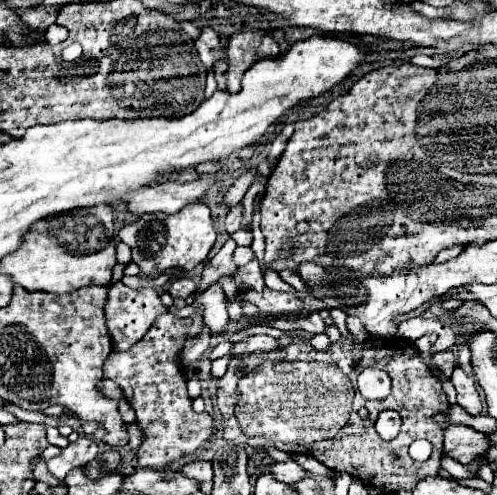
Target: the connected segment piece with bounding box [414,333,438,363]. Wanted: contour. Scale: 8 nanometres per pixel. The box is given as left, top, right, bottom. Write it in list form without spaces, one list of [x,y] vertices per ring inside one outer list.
[[[430,333],[430,335],[424,335],[424,337],[420,337],[420,339],[416,339],[414,341],[414,345],[416,345],[416,349],[420,351],[420,357],[428,363],[430,361],[430,347],[436,343],[436,339],[438,339],[438,335],[436,333]]]

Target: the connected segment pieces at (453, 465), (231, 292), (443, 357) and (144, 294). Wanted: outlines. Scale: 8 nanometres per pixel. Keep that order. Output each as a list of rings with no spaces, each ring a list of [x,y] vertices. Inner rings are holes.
[[[442,457],[442,467],[456,479],[466,479],[466,477],[474,477],[476,475],[476,469],[478,469],[478,463],[480,459],[476,459],[474,463],[470,465],[462,465],[458,461],[454,461],[452,457]]]
[[[225,275],[224,277],[221,277],[218,282],[222,285],[226,298],[233,300],[238,292],[237,285],[233,277]]]
[[[442,351],[442,353],[436,353],[432,359],[434,359],[434,361],[440,365],[440,369],[442,369],[442,371],[446,373],[446,377],[450,379],[450,377],[452,377],[454,367],[458,365],[458,363],[456,363],[454,353],[450,353],[450,351]]]
[[[114,283],[110,285],[108,291],[108,303],[106,303],[106,325],[108,325],[108,333],[110,339],[114,343],[116,351],[126,351],[130,349],[136,341],[140,341],[148,329],[154,325],[156,317],[166,313],[166,307],[160,301],[160,295],[146,287],[146,289],[130,289],[124,283]]]

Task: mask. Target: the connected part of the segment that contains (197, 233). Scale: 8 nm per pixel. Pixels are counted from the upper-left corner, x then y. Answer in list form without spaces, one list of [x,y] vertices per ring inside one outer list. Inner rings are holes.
[[[188,203],[174,215],[166,213],[144,215],[136,223],[122,227],[118,237],[126,245],[130,245],[132,261],[140,267],[144,275],[160,275],[174,267],[190,271],[198,263],[206,261],[216,241],[216,231],[214,221],[210,217],[210,209],[204,203]]]

